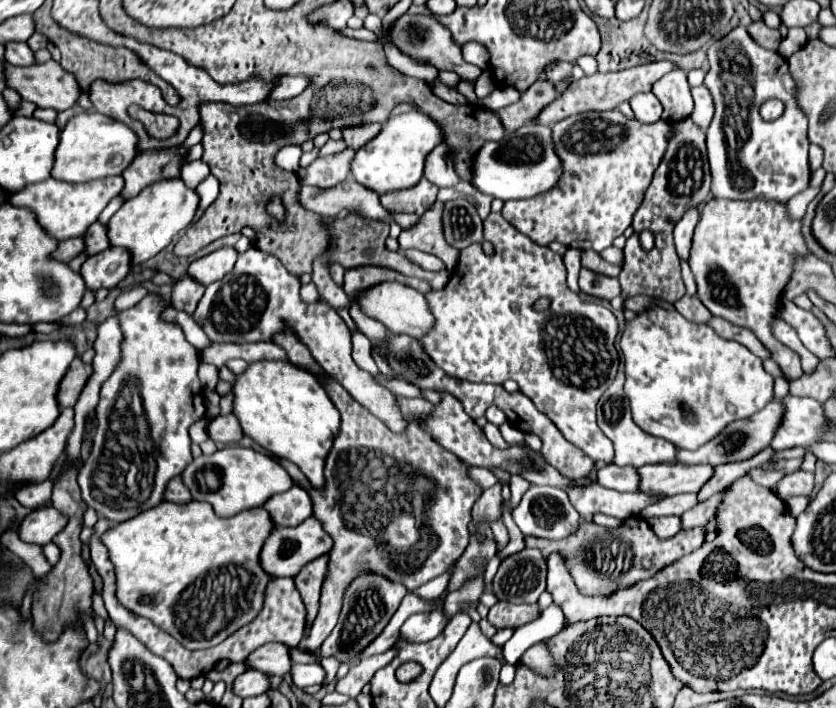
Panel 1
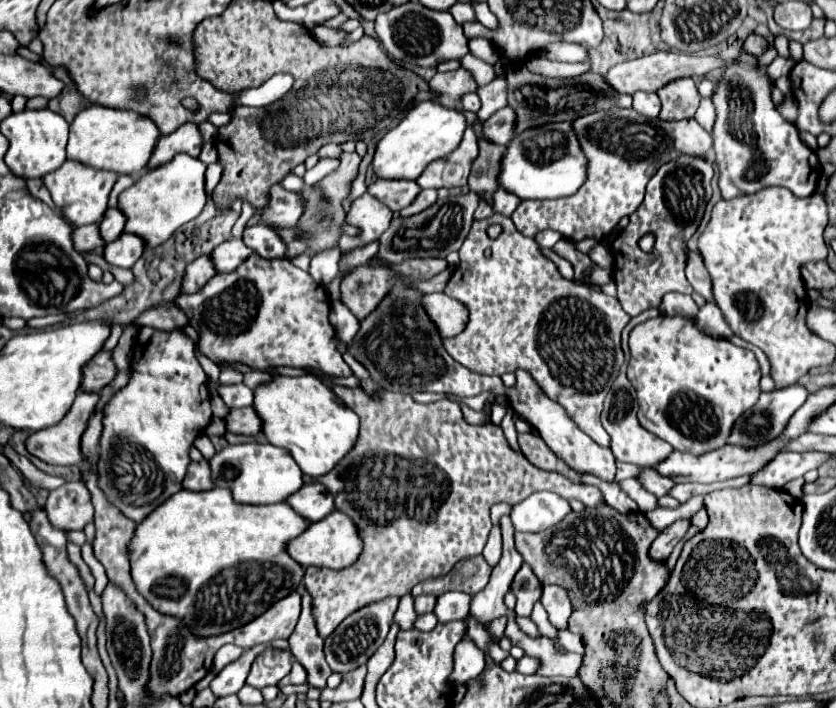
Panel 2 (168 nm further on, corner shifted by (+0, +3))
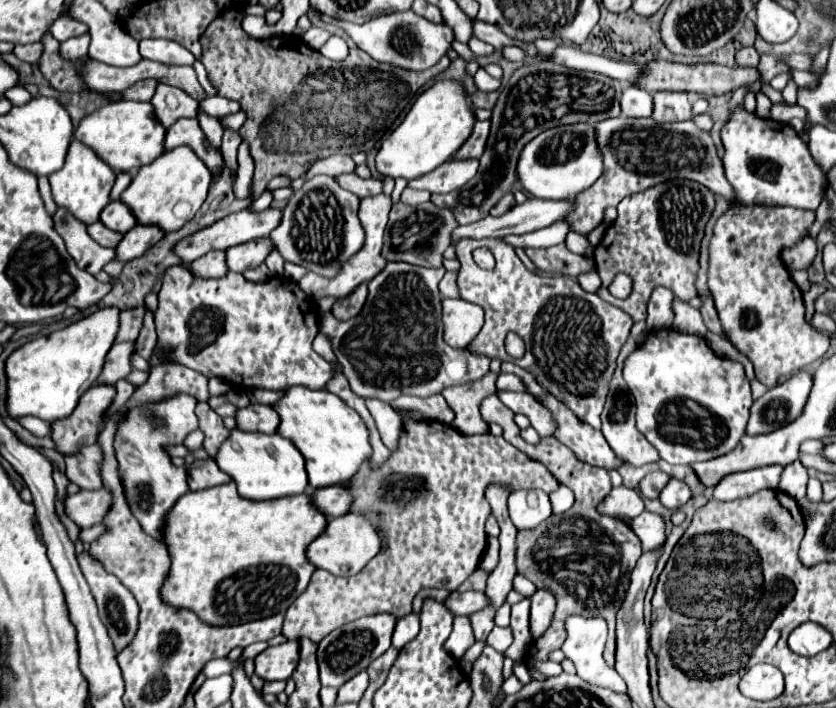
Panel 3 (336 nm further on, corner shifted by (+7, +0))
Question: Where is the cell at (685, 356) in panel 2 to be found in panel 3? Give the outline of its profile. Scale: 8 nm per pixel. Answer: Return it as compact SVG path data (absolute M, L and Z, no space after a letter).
M674 329L654 331L624 363L624 379L636 399L636 425L654 445L660 459L670 465L690 465L696 461L716 459L732 451L746 435L746 423L752 407L750 381L744 365L722 359L698 335L684 335Z

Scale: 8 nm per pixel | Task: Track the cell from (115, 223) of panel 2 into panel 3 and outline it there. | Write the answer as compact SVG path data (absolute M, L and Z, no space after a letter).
M112 201L112 203L102 211L100 221L102 221L106 227L110 227L110 229L114 229L114 231L122 231L122 233L130 231L130 229L138 223L136 215L132 215L132 211L128 209L128 205L124 205L122 201Z

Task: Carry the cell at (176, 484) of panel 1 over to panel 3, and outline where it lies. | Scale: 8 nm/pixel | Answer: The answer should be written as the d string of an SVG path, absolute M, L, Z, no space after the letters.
M206 459L206 461L202 461L202 465L194 465L188 469L190 491L216 487L216 485L230 483L230 481L232 481L232 477L228 477L224 471L220 471L220 467L216 465L214 459Z

